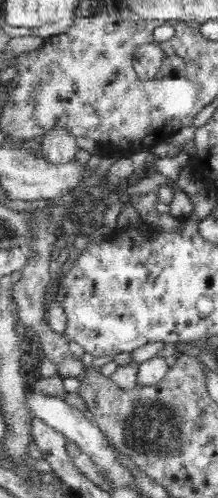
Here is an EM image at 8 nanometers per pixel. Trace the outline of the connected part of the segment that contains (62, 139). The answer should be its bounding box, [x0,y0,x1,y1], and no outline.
[41,126,76,162]

